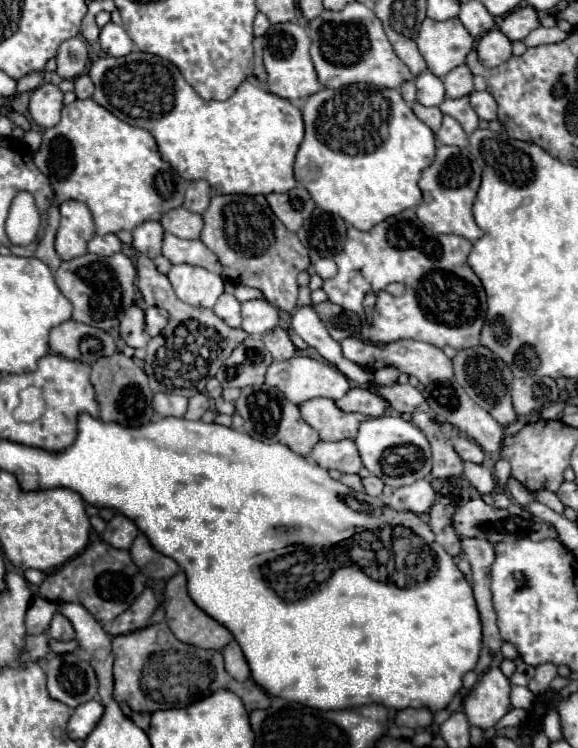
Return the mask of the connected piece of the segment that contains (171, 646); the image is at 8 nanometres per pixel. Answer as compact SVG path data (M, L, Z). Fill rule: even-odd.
M165 622L157 624L153 628L155 632L155 640L147 640L147 630L141 632L141 636L137 634L137 640L135 640L135 650L133 650L133 634L123 634L123 636L117 636L113 640L113 654L115 654L115 668L113 668L113 698L115 702L121 706L121 712L131 718L139 728L143 728L145 732L149 730L149 716L161 708L183 708L185 704L193 704L209 694L213 694L215 690L229 690L233 694L237 694L245 708L249 712L253 710L261 710L261 708L269 708L269 696L265 690L261 690L253 680L245 680L245 682L237 682L233 680L225 666L223 666L223 656L215 650L201 650L201 648L195 648L195 646L189 646L189 644L183 644L179 642L171 630L167 628Z

